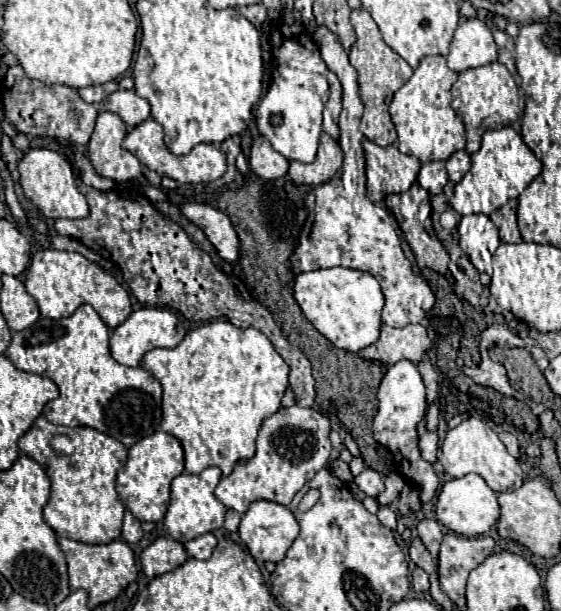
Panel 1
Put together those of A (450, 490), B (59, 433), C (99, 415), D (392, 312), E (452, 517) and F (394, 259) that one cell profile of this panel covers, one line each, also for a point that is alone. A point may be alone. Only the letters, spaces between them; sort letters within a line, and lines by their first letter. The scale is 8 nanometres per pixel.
A E
B
C
D F

